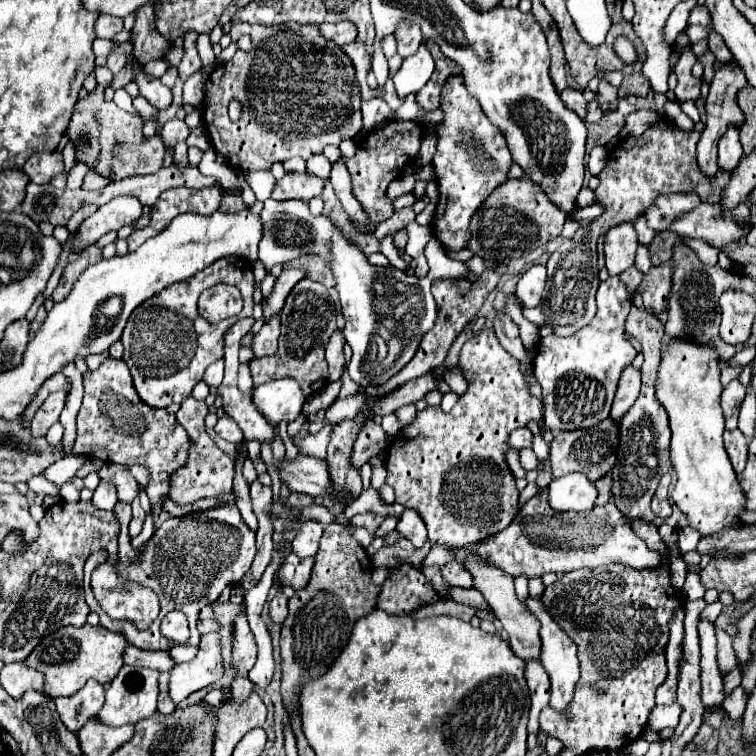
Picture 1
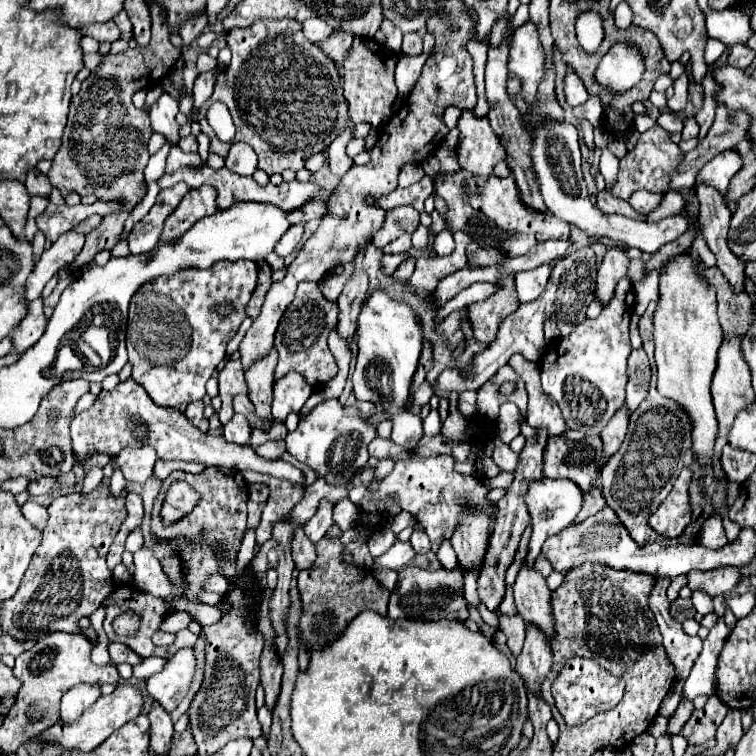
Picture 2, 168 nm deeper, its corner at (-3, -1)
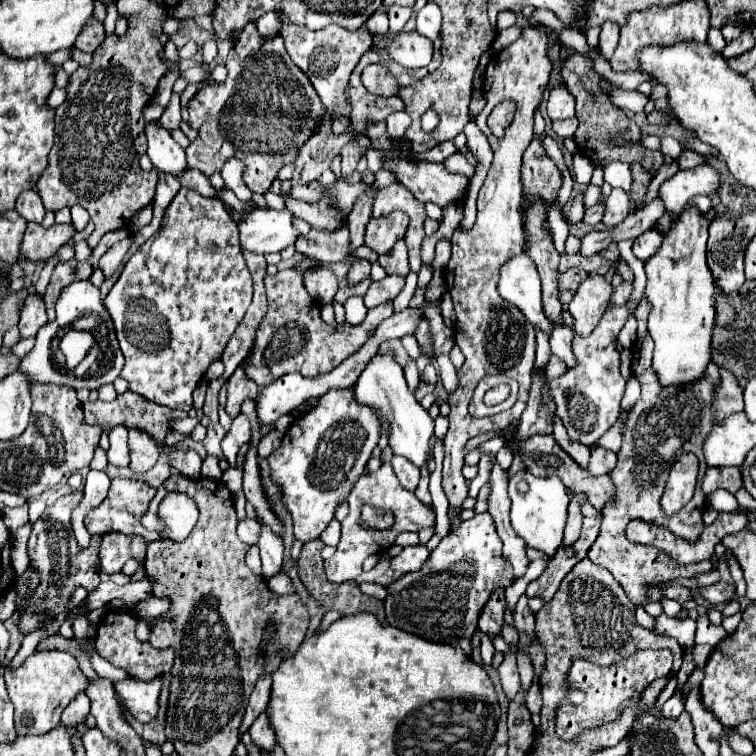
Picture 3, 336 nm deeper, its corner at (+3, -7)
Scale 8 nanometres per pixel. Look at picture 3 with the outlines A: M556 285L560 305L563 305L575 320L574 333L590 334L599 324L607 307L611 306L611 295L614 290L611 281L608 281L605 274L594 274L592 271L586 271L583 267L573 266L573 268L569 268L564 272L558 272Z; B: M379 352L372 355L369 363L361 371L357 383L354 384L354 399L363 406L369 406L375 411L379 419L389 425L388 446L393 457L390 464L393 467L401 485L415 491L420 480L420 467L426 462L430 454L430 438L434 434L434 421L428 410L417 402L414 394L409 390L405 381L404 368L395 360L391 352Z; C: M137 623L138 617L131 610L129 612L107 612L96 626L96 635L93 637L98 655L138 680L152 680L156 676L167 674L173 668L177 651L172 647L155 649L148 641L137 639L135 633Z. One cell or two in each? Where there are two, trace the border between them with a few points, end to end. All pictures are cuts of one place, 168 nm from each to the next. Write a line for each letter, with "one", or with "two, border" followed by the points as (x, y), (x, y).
A: two, border (589, 272), (578, 286), (573, 297), (564, 307)
B: two, border (394, 455), (403, 456), (419, 467)
C: one

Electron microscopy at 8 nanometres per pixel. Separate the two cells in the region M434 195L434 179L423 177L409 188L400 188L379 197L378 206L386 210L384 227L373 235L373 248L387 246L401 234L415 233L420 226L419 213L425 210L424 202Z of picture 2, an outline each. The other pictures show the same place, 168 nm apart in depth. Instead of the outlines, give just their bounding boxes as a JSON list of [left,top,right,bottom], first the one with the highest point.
[[378,175,434,212],[371,205,420,249]]

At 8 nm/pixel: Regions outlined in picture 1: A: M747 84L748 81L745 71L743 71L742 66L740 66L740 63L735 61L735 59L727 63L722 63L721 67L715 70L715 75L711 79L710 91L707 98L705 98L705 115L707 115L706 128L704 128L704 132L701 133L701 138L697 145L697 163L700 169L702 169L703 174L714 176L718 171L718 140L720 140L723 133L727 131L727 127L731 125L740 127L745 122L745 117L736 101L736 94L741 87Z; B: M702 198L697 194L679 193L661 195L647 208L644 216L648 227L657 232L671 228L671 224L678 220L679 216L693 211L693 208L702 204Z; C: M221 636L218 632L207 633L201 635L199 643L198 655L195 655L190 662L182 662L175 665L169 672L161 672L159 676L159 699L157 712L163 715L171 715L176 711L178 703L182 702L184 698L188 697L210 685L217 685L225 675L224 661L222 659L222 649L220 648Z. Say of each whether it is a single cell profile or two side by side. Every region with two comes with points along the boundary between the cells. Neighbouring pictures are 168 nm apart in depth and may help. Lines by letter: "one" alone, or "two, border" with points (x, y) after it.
A: one
B: one
C: two, border (169, 672), (168, 694), (177, 703)

